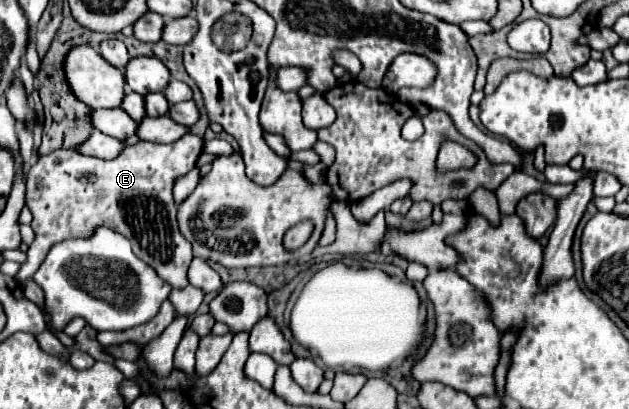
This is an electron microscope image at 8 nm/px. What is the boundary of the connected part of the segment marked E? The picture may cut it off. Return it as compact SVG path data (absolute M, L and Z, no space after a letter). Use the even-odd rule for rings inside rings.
M187 134L171 144L155 144L155 142L139 142L135 146L127 146L119 158L115 160L101 160L83 156L75 150L55 150L47 156L41 156L35 166L31 166L27 176L27 206L33 214L31 228L35 230L35 240L27 250L27 262L21 264L21 270L17 274L19 284L25 284L33 276L33 272L39 268L39 264L45 260L51 246L57 242L75 238L75 236L93 236L95 228L107 226L119 234L123 234L131 246L137 258L141 258L145 264L157 270L159 276L163 276L165 282L169 282L173 288L185 288L187 282L187 268L193 260L191 244L181 236L177 226L177 206L173 202L173 184L179 176L185 176L191 172L197 164L197 158L203 152L205 140L197 134Z

